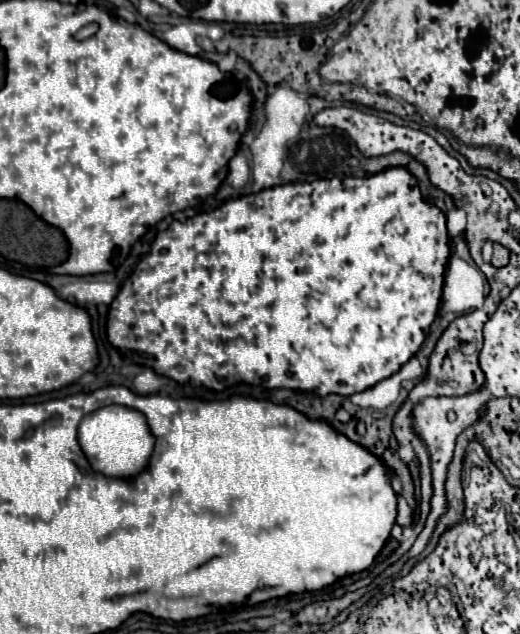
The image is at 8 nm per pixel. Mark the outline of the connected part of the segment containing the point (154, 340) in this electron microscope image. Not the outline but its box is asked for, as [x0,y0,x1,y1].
[107,169,451,397]

